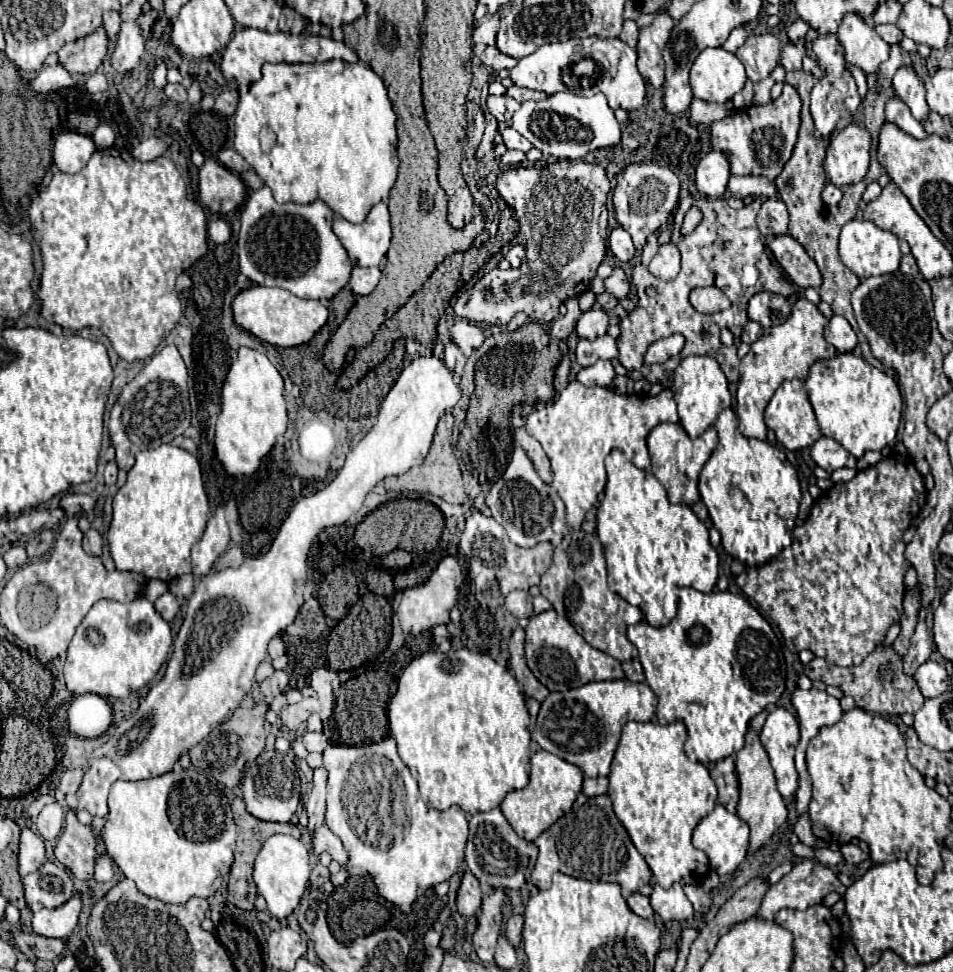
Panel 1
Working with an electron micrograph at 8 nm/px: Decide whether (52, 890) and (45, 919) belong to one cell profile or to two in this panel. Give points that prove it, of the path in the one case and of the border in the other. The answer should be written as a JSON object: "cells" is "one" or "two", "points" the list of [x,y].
{"cells":"two","points":[[34,912],[44,908],[54,909],[59,907],[59,905],[71,899],[74,891]]}

